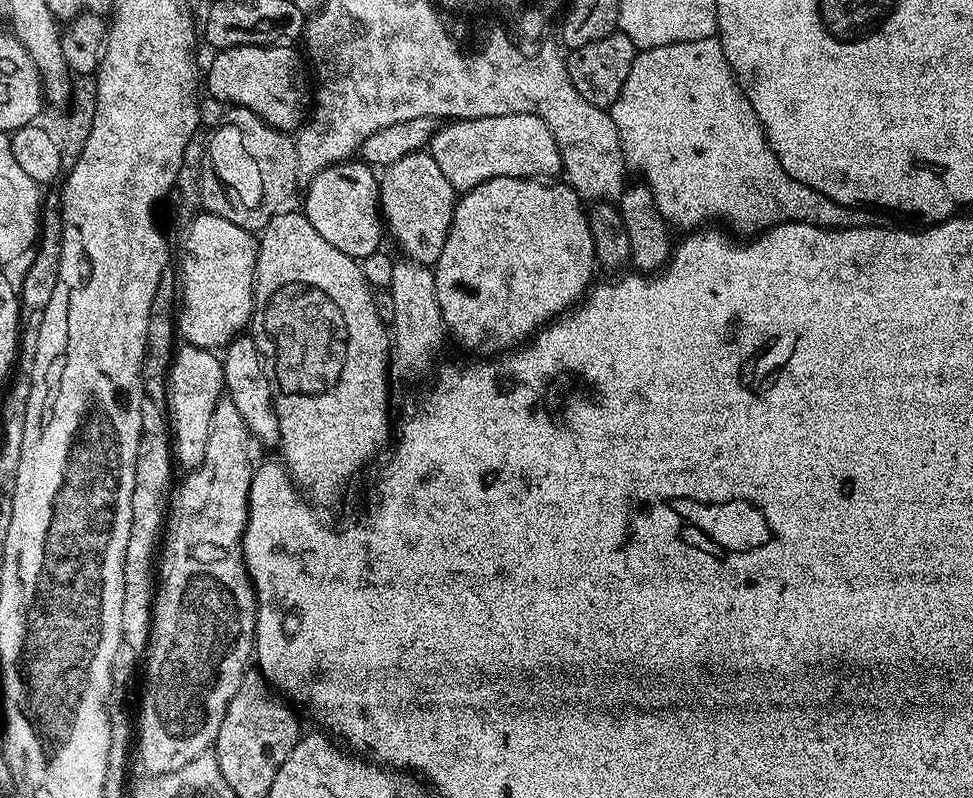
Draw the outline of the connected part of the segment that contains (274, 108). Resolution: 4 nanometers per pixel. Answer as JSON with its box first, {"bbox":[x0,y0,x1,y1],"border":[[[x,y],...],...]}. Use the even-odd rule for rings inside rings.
{"bbox":[206,44,310,134],"border":[[[243,44],[242,46],[234,46],[233,48],[221,48],[215,53],[216,57],[212,60],[212,65],[206,68],[206,92],[207,95],[213,96],[215,100],[224,101],[225,105],[235,106],[237,108],[246,108],[258,114],[258,118],[264,123],[269,124],[271,128],[277,128],[279,132],[289,134],[295,133],[307,121],[310,115],[310,72],[306,67],[306,60],[303,55],[296,53],[295,47],[286,44]]]}

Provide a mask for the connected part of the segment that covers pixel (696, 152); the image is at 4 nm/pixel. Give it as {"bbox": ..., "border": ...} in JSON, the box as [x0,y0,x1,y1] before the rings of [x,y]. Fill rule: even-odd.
{"bbox":[610,38,865,238],"border":[[[702,38],[637,51],[634,66],[630,66],[630,74],[610,111],[614,126],[618,126],[625,165],[645,176],[641,177],[654,194],[665,224],[673,229],[696,230],[711,225],[711,220],[725,220],[733,233],[751,238],[789,220],[819,228],[858,228],[865,223],[860,208],[846,208],[782,170],[764,136],[764,127],[744,97],[730,62],[726,62],[719,39]]]}

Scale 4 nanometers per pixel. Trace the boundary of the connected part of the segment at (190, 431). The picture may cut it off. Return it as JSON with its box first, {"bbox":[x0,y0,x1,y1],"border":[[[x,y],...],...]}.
{"bbox":[167,343,225,470],"border":[[[185,343],[174,352],[168,373],[167,415],[170,417],[170,439],[177,465],[184,470],[197,468],[206,458],[206,446],[210,442],[210,430],[214,410],[225,395],[224,365],[221,357],[211,348],[199,348]]]}

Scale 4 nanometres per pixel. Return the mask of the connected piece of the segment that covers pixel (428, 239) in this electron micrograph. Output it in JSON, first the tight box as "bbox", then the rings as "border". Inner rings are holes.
{"bbox":[379,151,458,265],"border":[[[431,151],[407,153],[383,169],[379,182],[382,220],[404,251],[401,253],[419,264],[435,265],[442,246],[446,246],[458,193],[446,182],[446,174],[442,174],[438,162],[434,162]]]}

